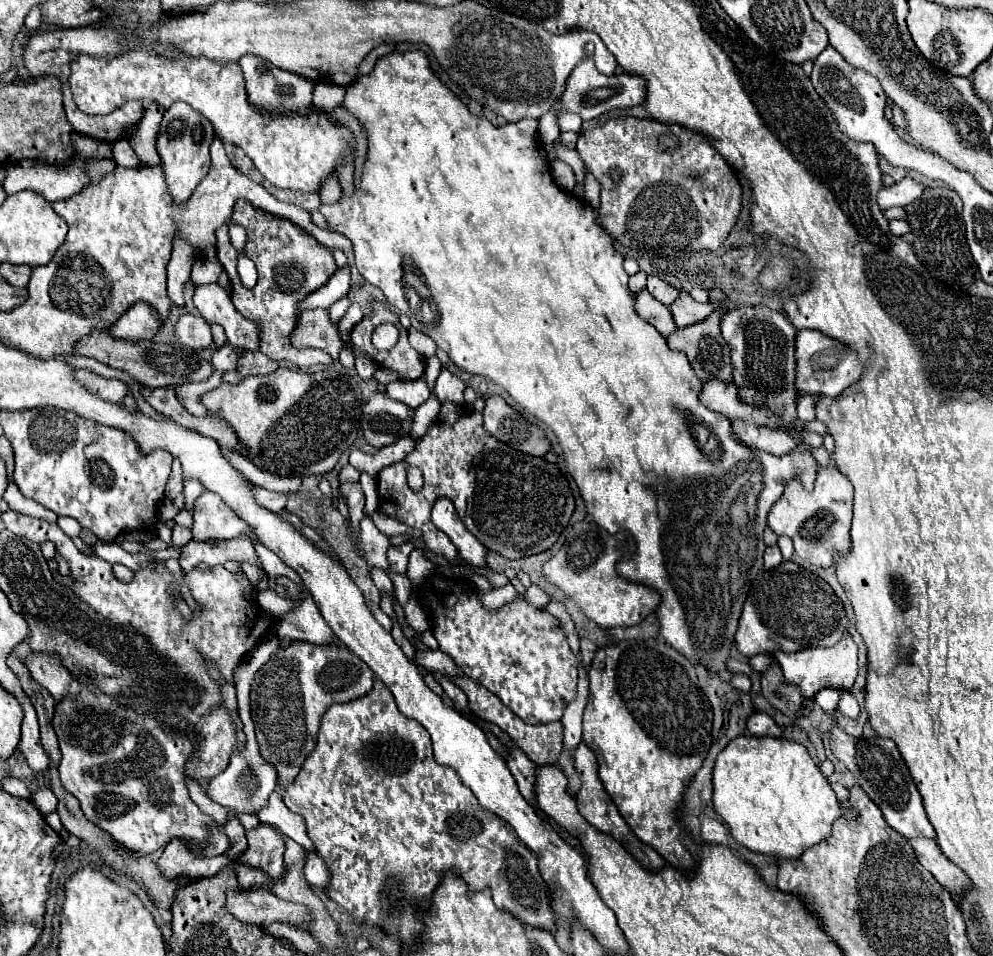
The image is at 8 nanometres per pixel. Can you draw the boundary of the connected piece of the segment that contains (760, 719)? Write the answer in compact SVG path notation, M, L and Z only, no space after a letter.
M753 713L751 719L747 719L747 731L753 737L781 737L781 729L767 713Z

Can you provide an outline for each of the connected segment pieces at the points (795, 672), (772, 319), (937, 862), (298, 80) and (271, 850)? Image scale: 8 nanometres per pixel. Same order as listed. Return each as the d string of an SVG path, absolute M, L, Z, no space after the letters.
M847 635L845 639L841 639L841 643L837 643L831 649L813 647L811 651L775 655L775 661L781 665L785 679L803 691L805 699L815 699L815 695L827 687L849 689L853 685L857 673L857 645L851 639L851 635Z
M737 307L723 315L721 333L731 349L733 359L733 383L741 393L749 391L753 403L783 409L783 423L797 419L797 389L793 387L793 339L797 329L787 315L769 307Z
M915 837L915 839L909 839L909 843L911 843L911 847L913 847L915 855L917 855L917 861L919 861L929 873L933 873L933 877L935 877L943 887L947 887L947 891L957 893L959 889L969 887L967 875L941 853L941 849L937 847L935 839Z
M253 55L241 57L239 65L241 65L245 81L247 81L249 101L255 107L259 107L261 111L265 111L265 113L283 113L283 111L305 113L305 111L309 111L313 107L311 95L313 95L315 83L309 83L309 79L305 79L301 75L293 75L291 71L285 71L285 69L273 67L265 59L253 59Z
M259 825L255 831L247 833L247 841L249 849L243 853L239 863L259 867L273 879L279 879L283 875L285 853L285 841L281 839L281 835L269 825Z

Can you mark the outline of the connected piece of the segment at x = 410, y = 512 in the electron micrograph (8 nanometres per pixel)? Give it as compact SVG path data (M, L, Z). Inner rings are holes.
M463 411L455 427L433 423L411 455L379 473L377 491L379 511L417 531L425 549L445 557L451 565L459 565L457 549L431 523L431 509L441 497L453 501L463 525L487 549L507 559L523 559L547 551L567 527L575 509L571 487L555 463L519 453L493 439L483 429L481 413L475 411ZM409 467L417 467L423 473L425 483L419 493L413 493L407 485Z

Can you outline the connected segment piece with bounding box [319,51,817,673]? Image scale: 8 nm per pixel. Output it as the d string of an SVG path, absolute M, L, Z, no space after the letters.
M421 51L389 53L377 61L369 75L345 89L347 93L343 107L351 111L367 129L369 153L361 175L361 187L351 197L341 197L341 201L335 205L319 207L327 219L327 229L351 239L355 249L355 265L363 279L379 287L387 301L405 313L417 331L431 337L437 347L449 355L457 369L471 375L481 375L501 385L519 407L553 431L563 449L567 471L581 491L587 515L591 515L593 521L611 535L627 531L633 537L635 551L623 553L621 561L617 563L617 573L623 579L647 585L661 595L655 615L659 619L659 633L665 643L687 659L695 659L709 673L727 671L727 661L731 657L731 647L735 645L735 633L749 585L763 567L763 529L767 527L767 513L771 505L783 495L785 481L791 479L795 471L811 471L813 483L817 461L807 453L787 453L783 457L775 457L767 451L751 449L737 439L729 419L701 403L699 393L703 383L691 369L687 357L669 349L665 337L637 315L635 295L627 287L629 275L623 269L623 257L615 251L613 239L597 225L597 209L569 195L567 191L561 191L553 183L549 175L549 163L547 159L543 161L539 153L535 119L521 119L517 123L493 127L487 119L471 115L467 107L433 75L429 59Z

